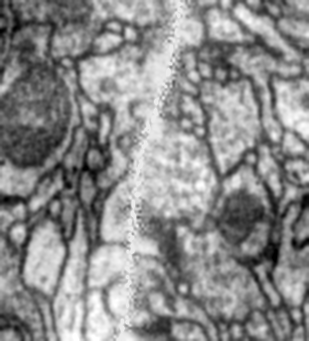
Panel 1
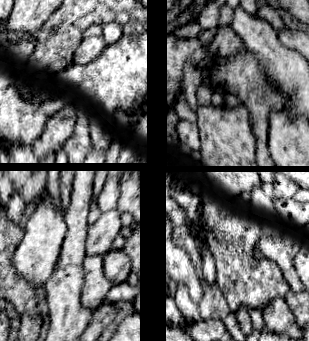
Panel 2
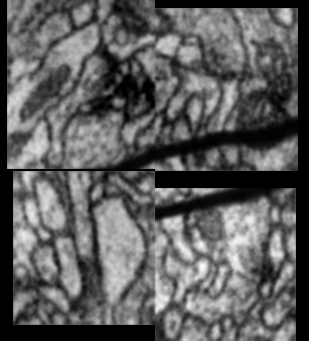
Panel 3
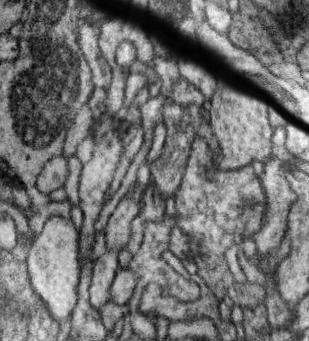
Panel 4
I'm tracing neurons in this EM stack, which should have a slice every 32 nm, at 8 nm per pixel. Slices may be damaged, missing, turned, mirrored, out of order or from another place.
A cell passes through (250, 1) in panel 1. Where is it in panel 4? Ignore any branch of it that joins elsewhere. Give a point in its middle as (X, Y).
(220, 20)

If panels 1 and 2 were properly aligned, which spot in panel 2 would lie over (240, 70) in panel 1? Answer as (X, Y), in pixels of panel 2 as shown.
(237, 95)

